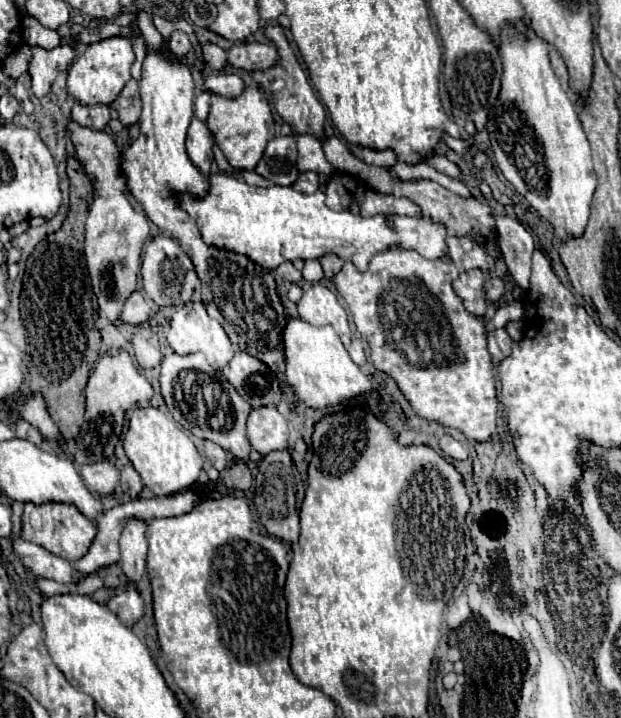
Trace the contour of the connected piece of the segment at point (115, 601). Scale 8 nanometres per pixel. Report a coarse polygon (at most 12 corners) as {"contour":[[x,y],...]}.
{"contour":[[136,588],[112,596],[106,606],[128,628],[144,618]]}

